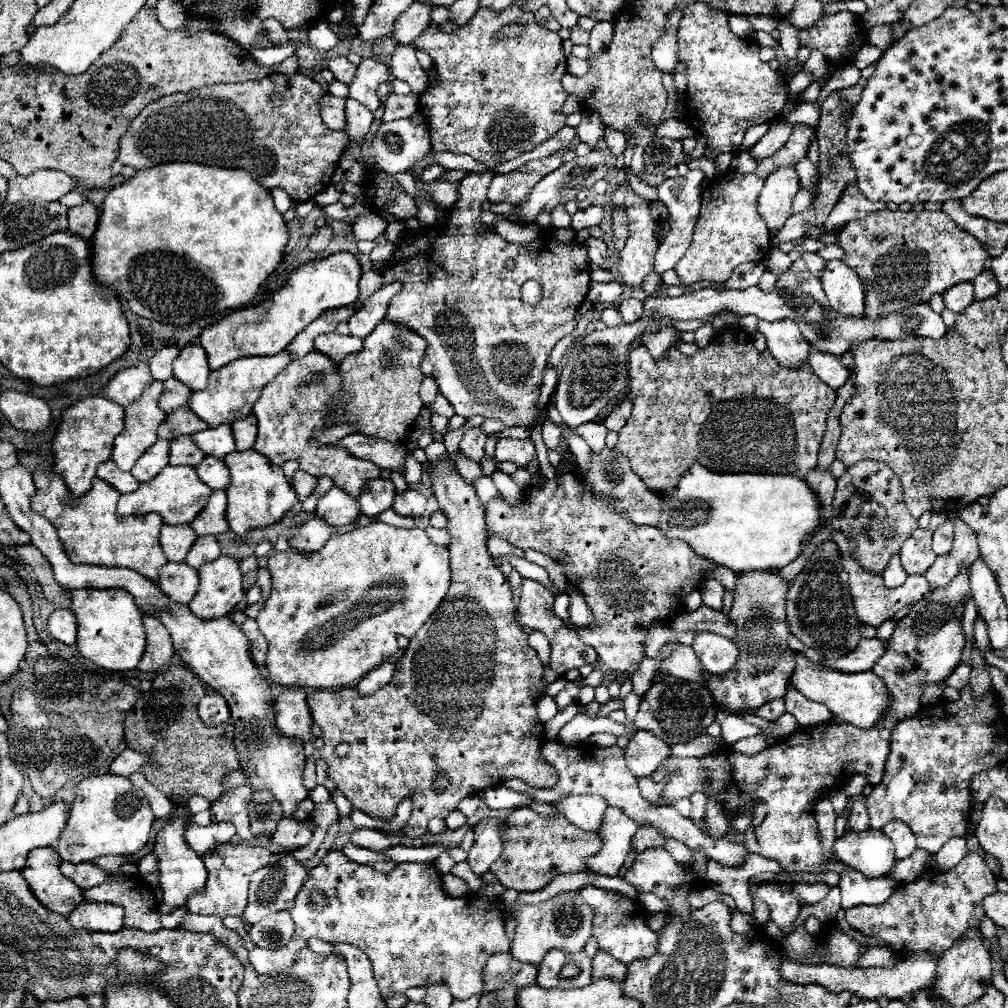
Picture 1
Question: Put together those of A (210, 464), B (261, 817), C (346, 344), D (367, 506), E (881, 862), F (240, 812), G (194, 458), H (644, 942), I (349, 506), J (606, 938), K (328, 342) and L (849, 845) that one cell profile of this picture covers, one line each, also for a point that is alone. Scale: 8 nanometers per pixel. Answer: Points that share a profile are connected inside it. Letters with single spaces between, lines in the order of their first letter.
A
B
C K
D
E L
F
G
H J
I

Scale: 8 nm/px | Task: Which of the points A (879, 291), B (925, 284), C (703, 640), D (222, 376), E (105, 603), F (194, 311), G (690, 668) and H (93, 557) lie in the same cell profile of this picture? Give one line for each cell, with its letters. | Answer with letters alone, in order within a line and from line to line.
A B
C
D
E
F
G
H

